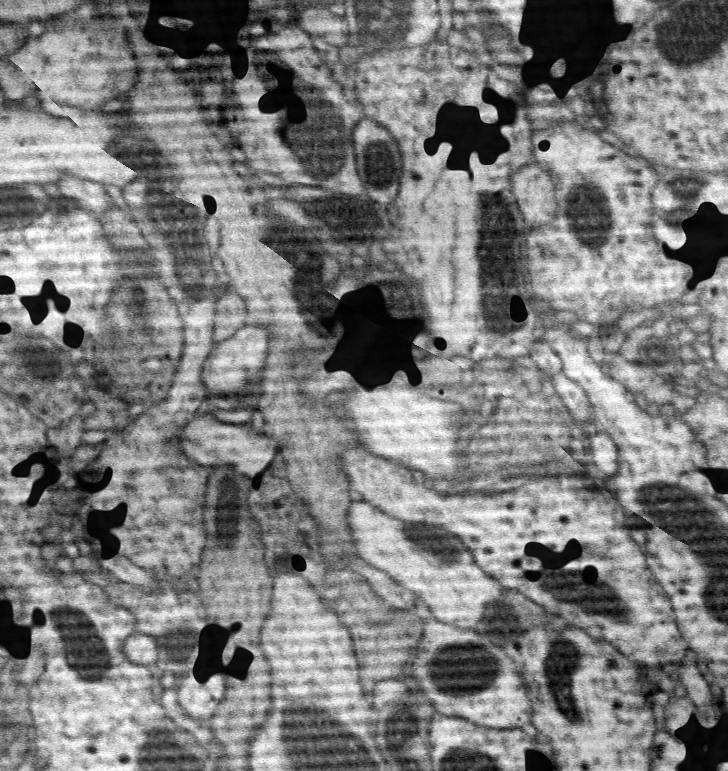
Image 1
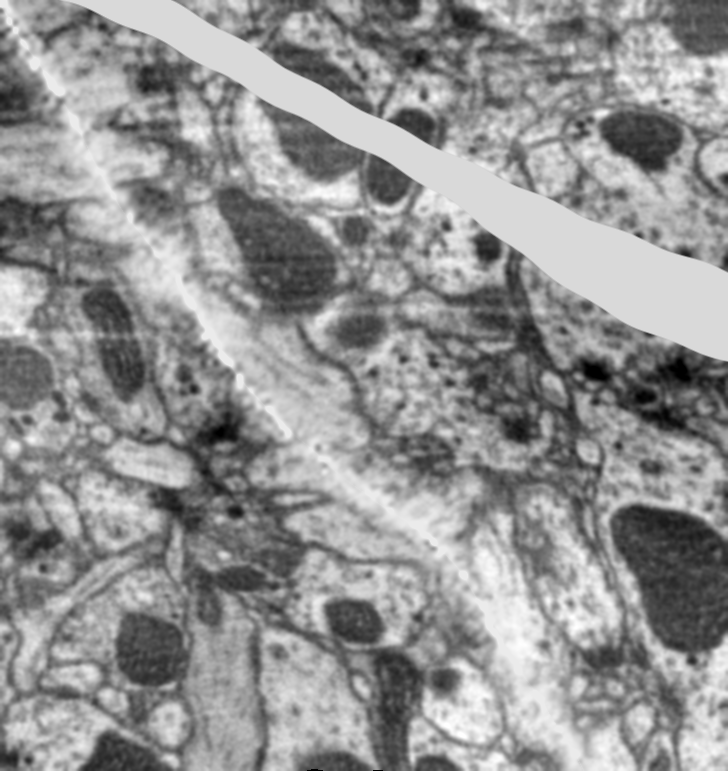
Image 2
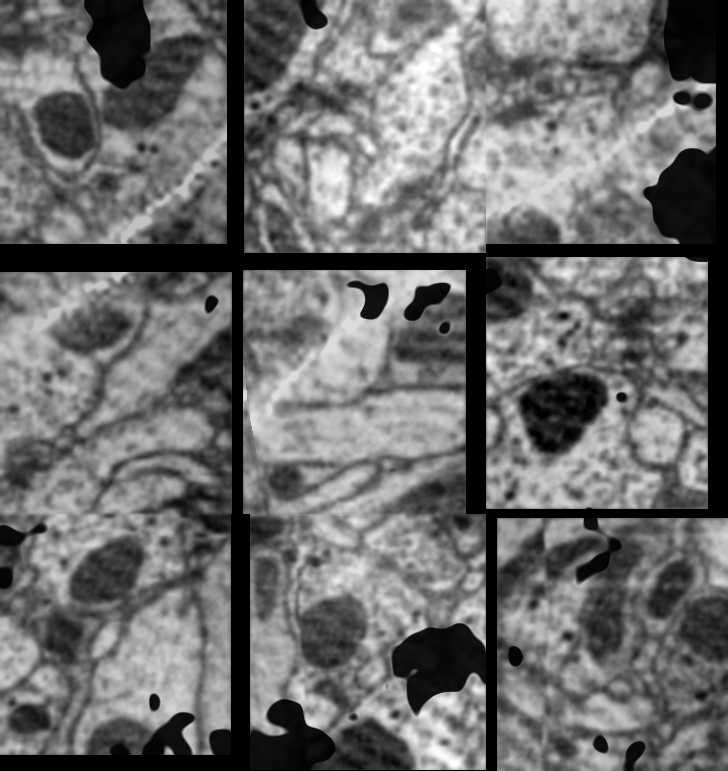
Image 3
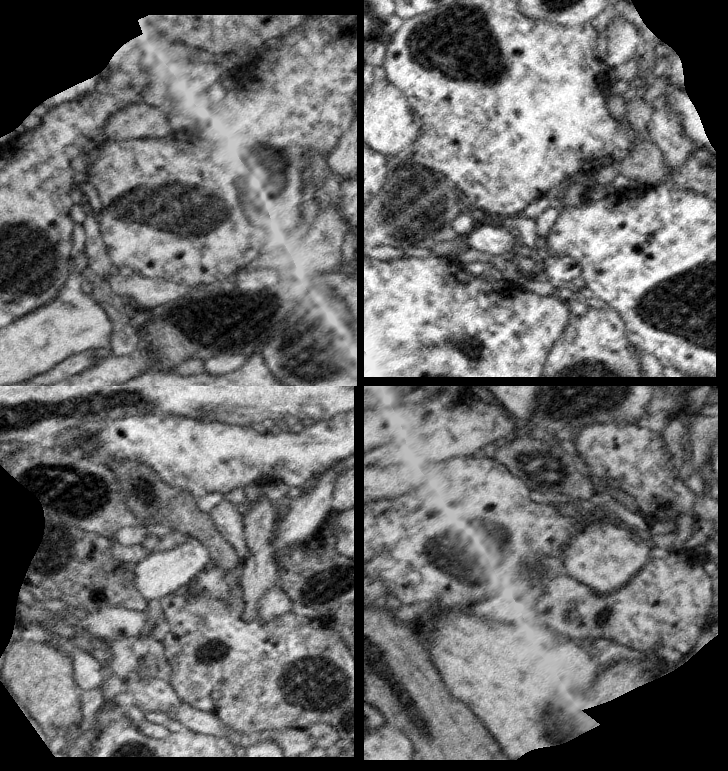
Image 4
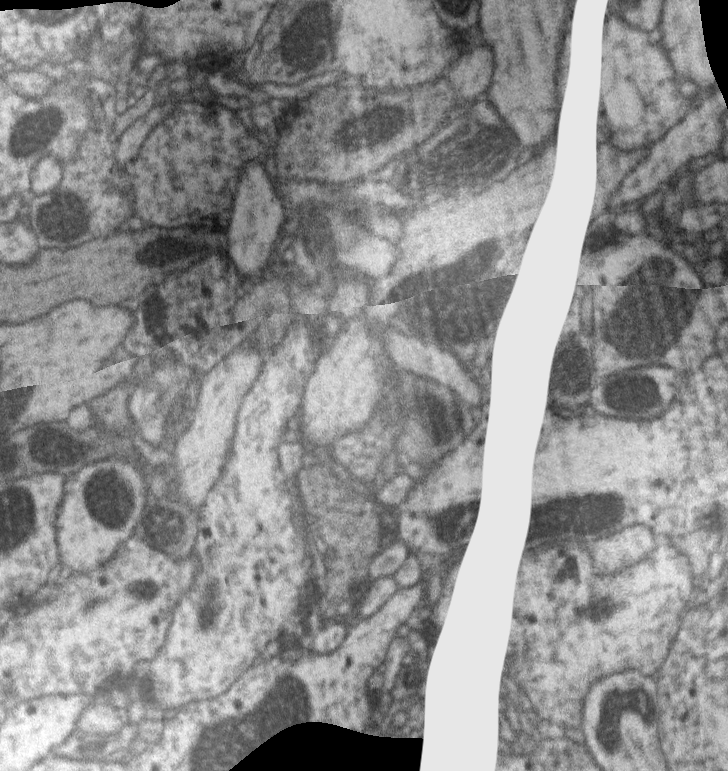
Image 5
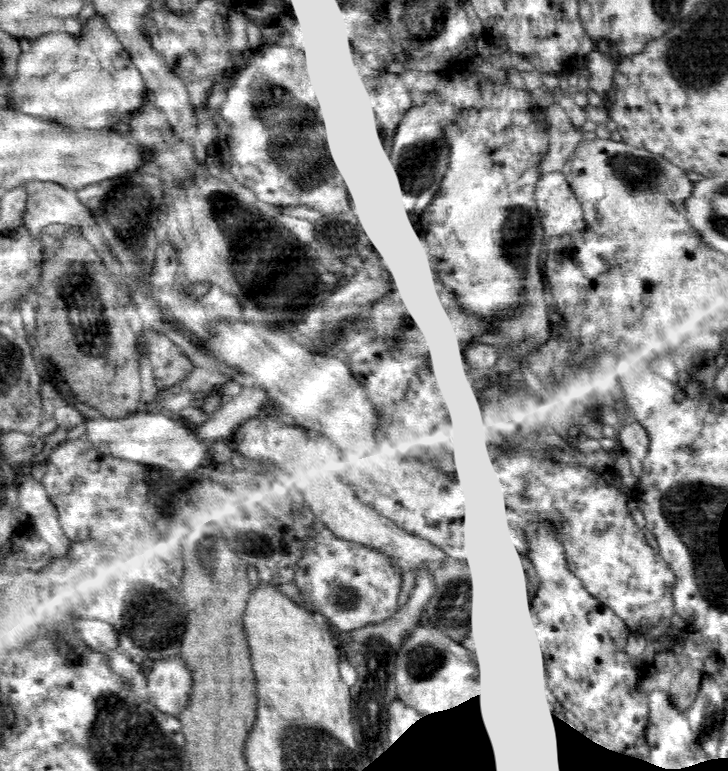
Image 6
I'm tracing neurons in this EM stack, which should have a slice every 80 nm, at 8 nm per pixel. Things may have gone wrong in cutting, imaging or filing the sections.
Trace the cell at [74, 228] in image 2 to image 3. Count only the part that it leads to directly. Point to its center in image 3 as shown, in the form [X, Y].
[358, 476]

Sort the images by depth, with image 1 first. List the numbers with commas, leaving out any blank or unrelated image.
1, 5, 6, 2, 3, 4

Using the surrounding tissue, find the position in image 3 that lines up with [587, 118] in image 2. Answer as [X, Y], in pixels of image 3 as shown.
[617, 381]

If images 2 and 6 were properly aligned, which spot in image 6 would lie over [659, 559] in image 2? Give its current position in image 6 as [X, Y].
[703, 531]

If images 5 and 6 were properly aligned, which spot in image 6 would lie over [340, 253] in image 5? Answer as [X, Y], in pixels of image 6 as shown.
[206, 358]

